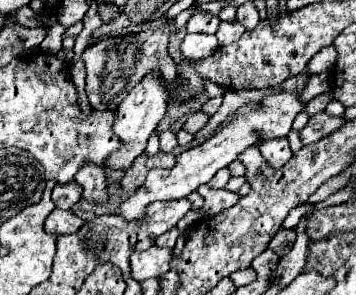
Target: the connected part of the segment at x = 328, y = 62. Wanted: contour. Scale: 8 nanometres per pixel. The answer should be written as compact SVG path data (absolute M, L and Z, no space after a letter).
M329 45L329 47L325 47L325 49L321 49L321 51L317 51L317 53L313 55L313 59L311 59L309 65L307 65L307 71L309 71L311 75L329 71L329 69L335 67L335 61L337 61L337 51L335 51L333 45Z

